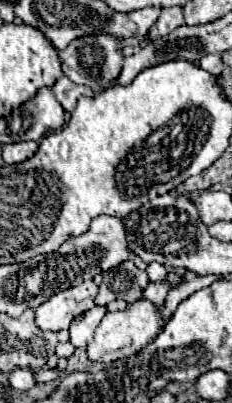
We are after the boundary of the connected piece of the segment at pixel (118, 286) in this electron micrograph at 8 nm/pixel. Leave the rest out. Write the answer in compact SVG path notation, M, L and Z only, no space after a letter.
M125 260L115 270L103 272L103 282L99 286L99 294L95 298L95 304L105 306L113 300L125 300L133 304L137 298L143 296L143 290L147 288L149 280L143 270L139 270L131 260Z

